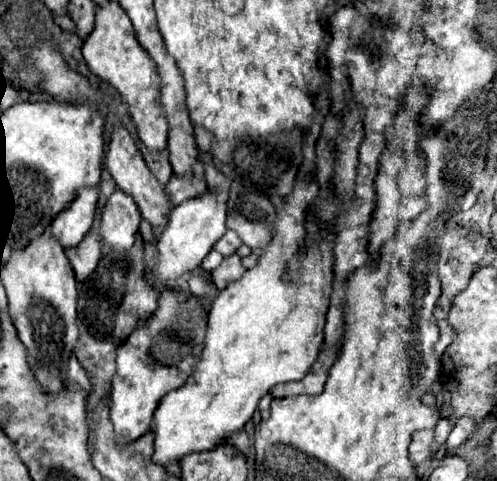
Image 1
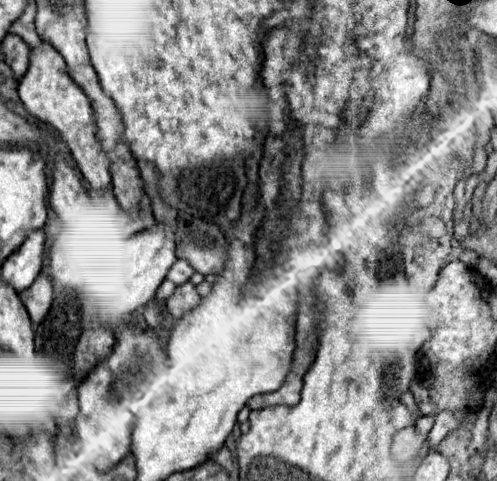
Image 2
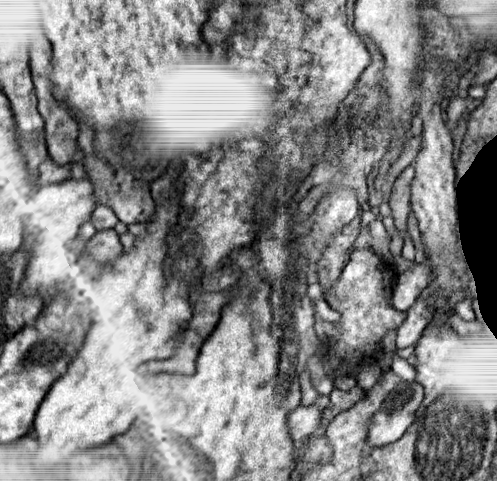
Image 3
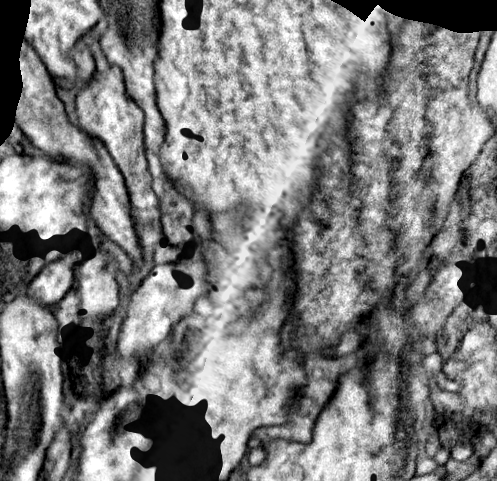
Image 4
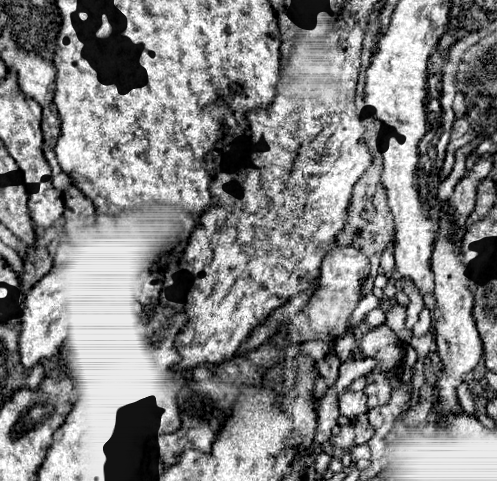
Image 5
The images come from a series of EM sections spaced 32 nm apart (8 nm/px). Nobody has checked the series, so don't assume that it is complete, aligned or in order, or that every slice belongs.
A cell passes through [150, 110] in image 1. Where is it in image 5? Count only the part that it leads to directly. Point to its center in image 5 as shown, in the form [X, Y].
[3, 112]

